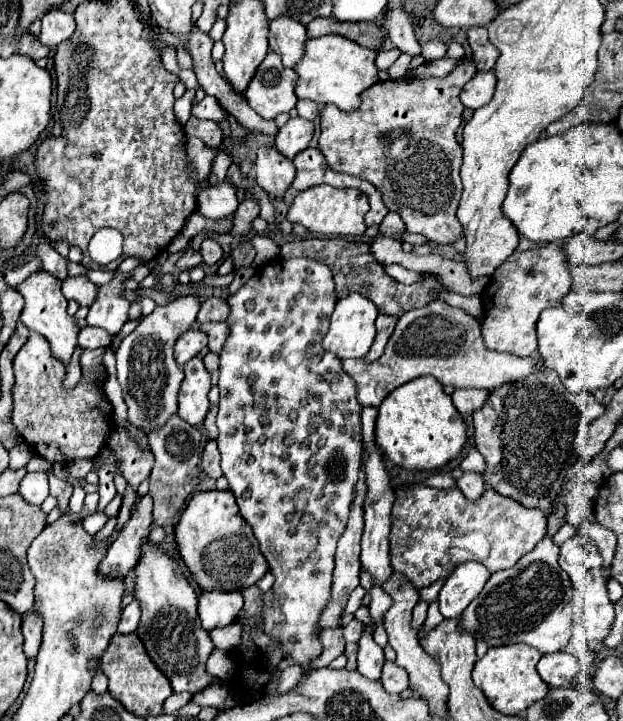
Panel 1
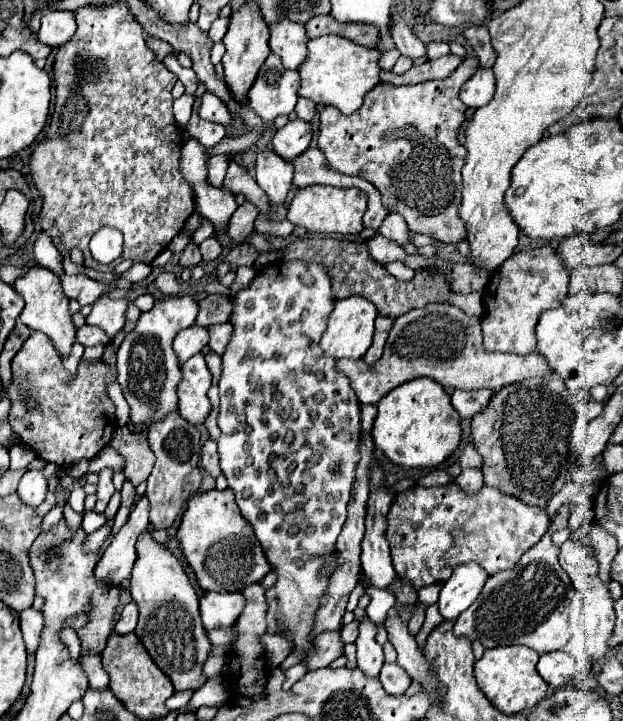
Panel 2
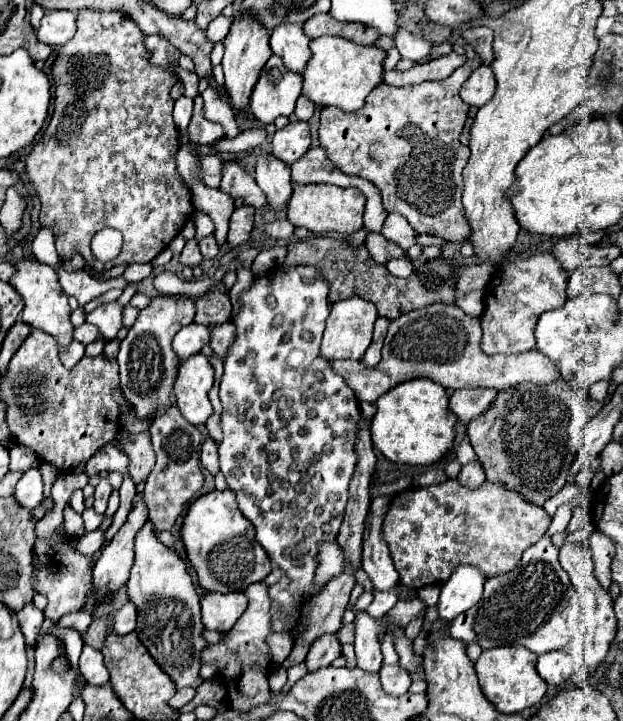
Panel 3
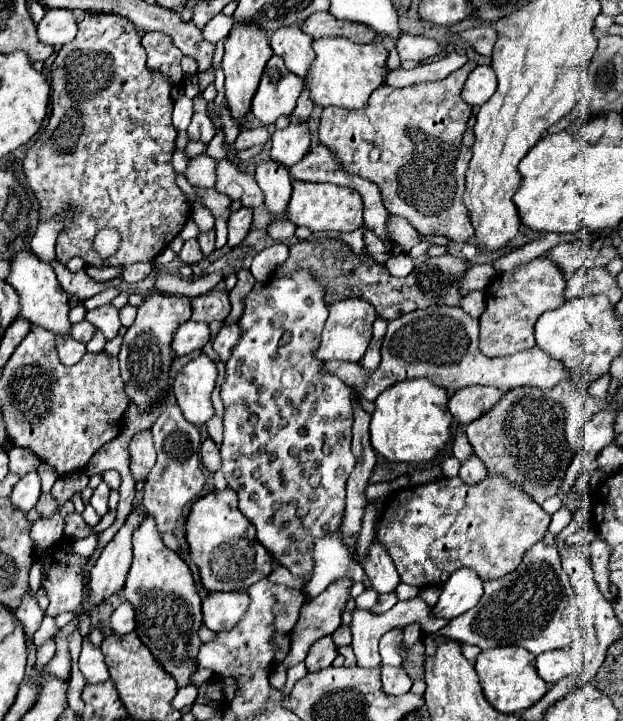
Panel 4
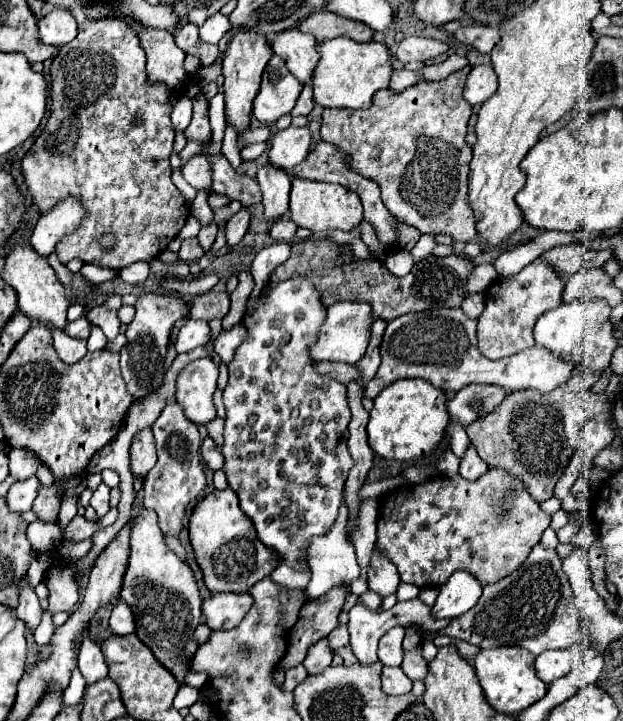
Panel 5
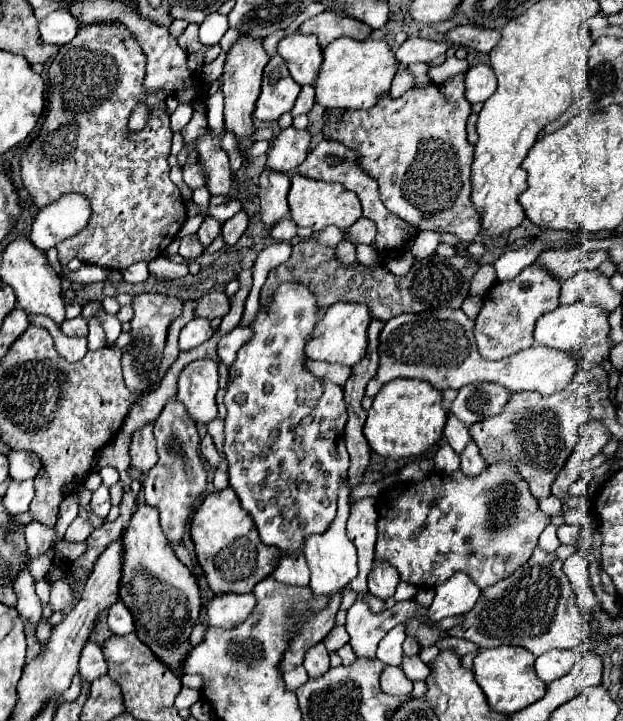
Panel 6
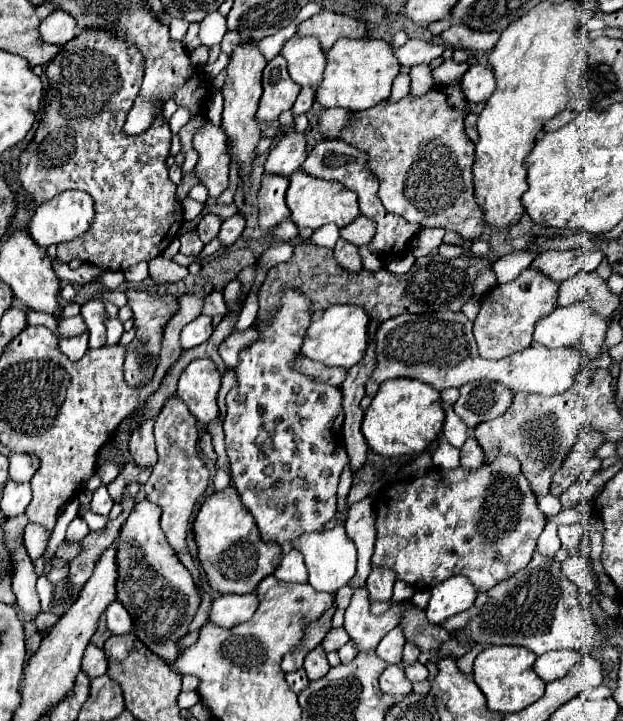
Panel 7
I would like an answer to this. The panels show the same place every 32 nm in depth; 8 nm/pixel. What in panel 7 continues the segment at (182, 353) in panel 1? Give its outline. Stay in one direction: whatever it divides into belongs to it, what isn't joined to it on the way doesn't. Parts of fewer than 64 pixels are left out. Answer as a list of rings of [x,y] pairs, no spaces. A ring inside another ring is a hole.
[[[200,314],[198,318],[194,318],[192,322],[188,322],[182,328],[182,336],[180,336],[182,348],[184,350],[190,350],[194,346],[200,346],[202,342],[206,342],[212,336],[212,330],[214,330],[212,328],[212,318]]]

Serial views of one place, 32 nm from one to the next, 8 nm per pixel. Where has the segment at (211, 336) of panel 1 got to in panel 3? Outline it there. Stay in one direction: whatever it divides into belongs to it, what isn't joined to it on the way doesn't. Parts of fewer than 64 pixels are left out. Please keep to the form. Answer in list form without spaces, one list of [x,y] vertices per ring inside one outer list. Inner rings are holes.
[[[226,322],[216,326],[216,330],[212,330],[210,346],[224,360],[224,356],[228,356],[228,348],[232,346],[232,340],[236,340],[236,326],[232,322]]]

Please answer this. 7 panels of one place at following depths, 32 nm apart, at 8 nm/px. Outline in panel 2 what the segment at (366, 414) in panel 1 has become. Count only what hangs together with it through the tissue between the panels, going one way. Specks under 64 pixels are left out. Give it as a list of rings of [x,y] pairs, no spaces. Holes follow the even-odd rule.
[[[361,405],[362,428],[364,428],[366,432],[370,432],[370,428],[372,428],[372,420],[374,420],[376,414],[376,405]]]

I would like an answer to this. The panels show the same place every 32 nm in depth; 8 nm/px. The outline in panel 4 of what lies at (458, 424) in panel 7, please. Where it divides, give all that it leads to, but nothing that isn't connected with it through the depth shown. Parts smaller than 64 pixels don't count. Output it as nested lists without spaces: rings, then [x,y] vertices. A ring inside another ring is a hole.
[[[456,428],[454,430],[454,440],[452,440],[452,454],[460,460],[460,462],[464,462],[470,454],[472,454],[472,446],[470,446],[470,442],[468,442],[468,438],[466,438],[466,434],[464,434],[464,430],[460,430],[460,428]]]

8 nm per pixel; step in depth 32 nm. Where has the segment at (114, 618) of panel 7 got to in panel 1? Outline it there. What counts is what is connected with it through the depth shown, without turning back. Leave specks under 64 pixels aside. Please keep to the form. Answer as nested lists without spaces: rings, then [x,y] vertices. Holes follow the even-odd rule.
[[[134,600],[122,610],[122,616],[120,616],[120,622],[118,622],[118,632],[120,634],[134,632],[136,626],[138,626],[138,620],[140,620],[140,604]]]

